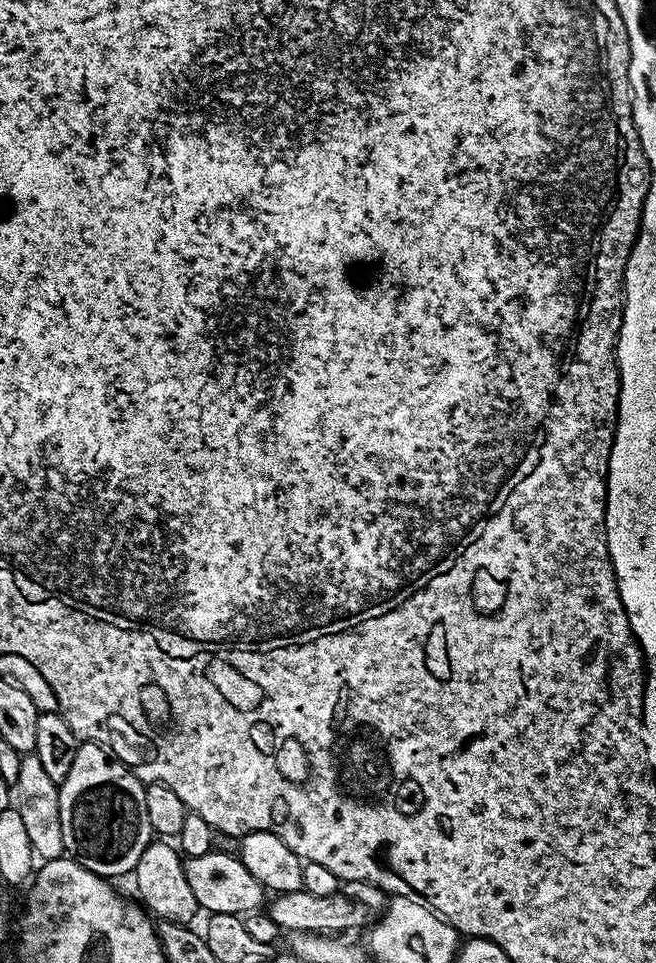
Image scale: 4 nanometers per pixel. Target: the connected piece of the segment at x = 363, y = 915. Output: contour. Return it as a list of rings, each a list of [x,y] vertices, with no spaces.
[[[349,880],[332,895],[314,895],[304,889],[279,893],[271,899],[266,911],[281,931],[290,934],[294,932],[338,934],[356,928],[365,929],[383,913],[385,907],[386,893],[381,888],[362,880]]]

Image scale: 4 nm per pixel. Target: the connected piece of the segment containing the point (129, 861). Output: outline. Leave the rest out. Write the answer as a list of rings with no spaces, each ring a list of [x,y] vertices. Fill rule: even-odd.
[[[81,743],[74,766],[59,785],[64,851],[83,868],[105,878],[135,873],[138,858],[153,843],[146,814],[145,785],[128,765],[103,744]]]

